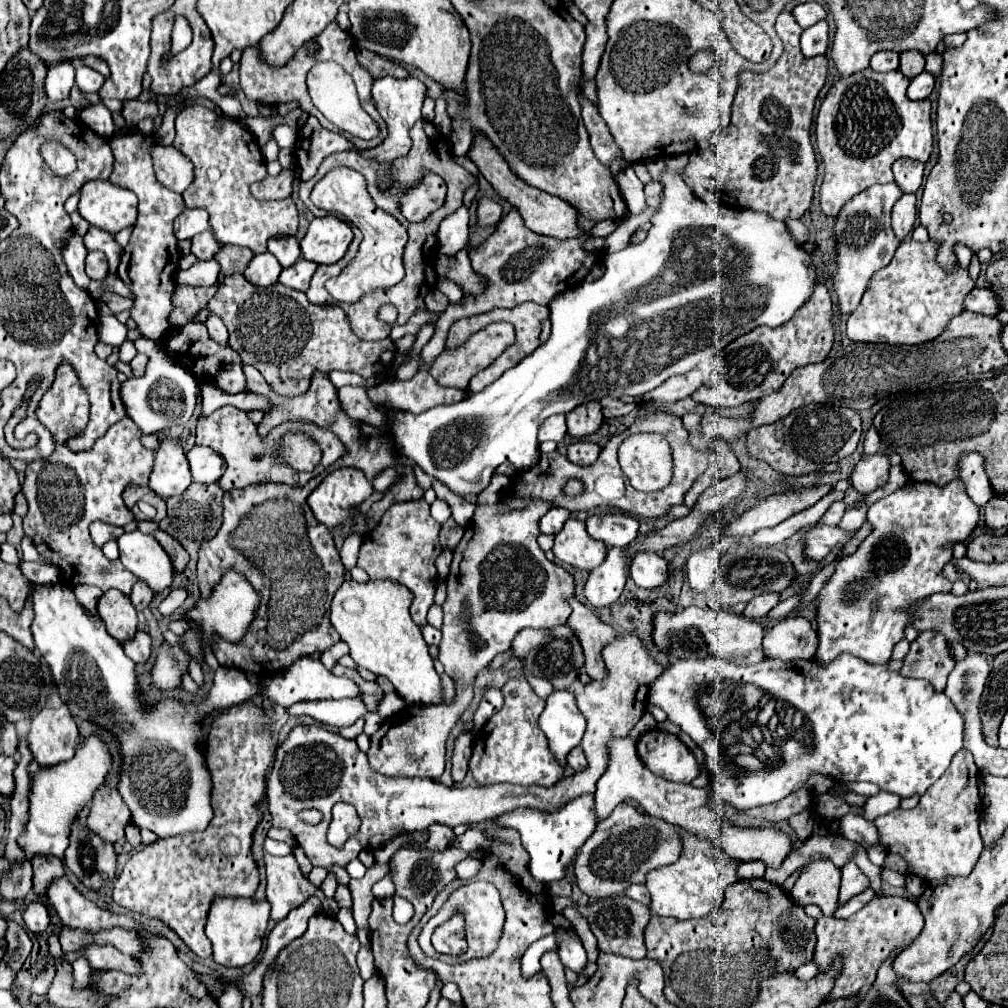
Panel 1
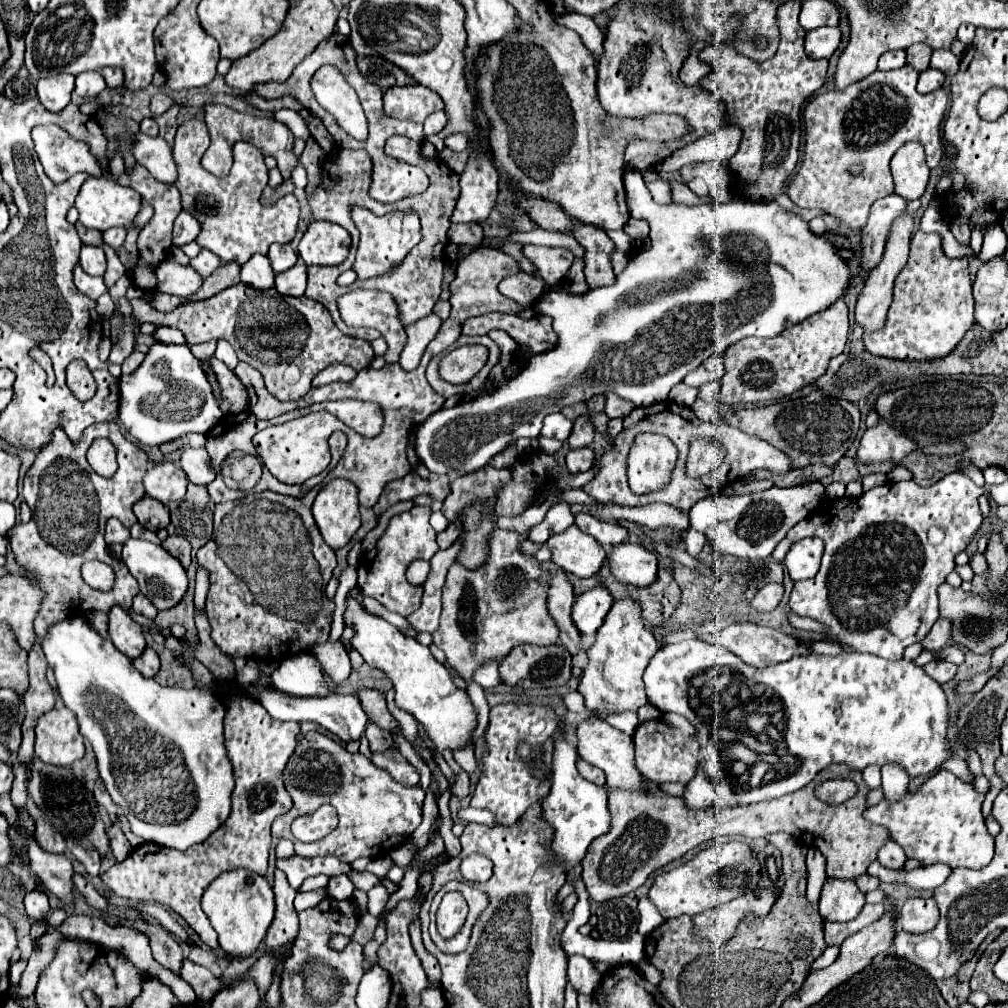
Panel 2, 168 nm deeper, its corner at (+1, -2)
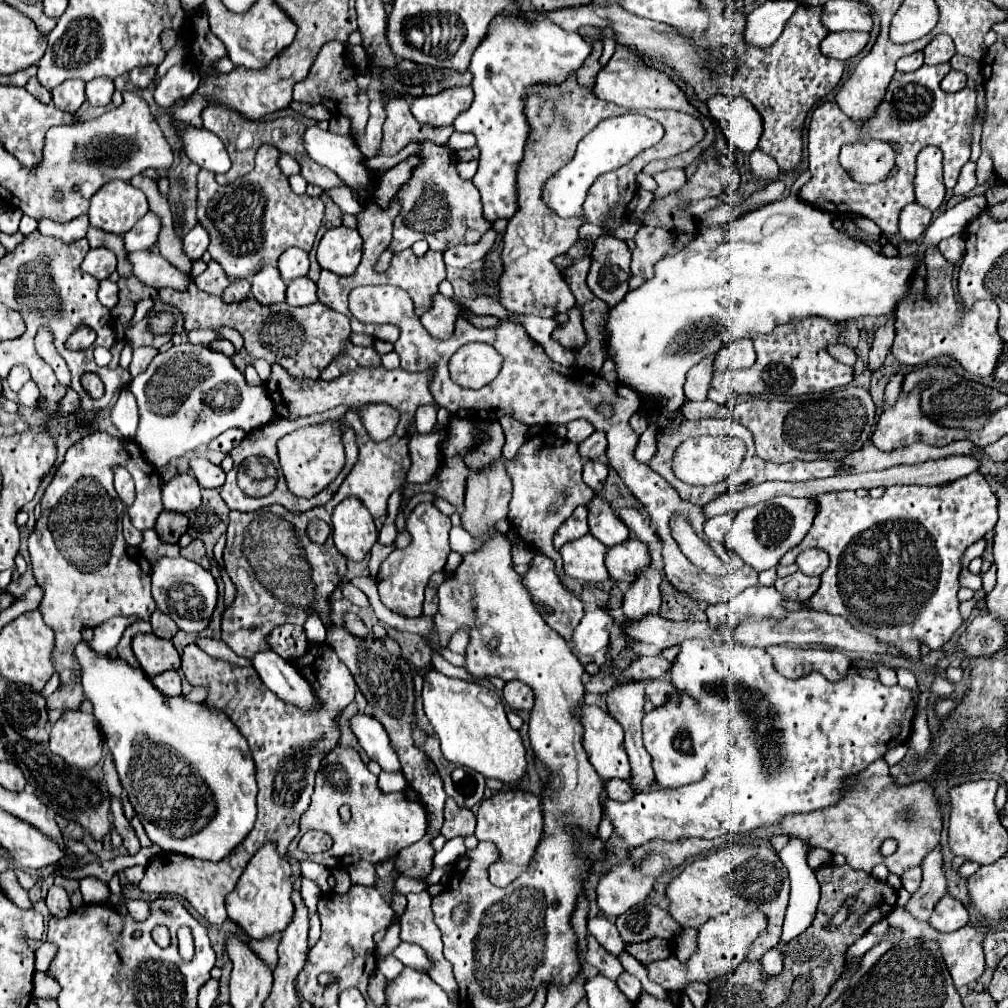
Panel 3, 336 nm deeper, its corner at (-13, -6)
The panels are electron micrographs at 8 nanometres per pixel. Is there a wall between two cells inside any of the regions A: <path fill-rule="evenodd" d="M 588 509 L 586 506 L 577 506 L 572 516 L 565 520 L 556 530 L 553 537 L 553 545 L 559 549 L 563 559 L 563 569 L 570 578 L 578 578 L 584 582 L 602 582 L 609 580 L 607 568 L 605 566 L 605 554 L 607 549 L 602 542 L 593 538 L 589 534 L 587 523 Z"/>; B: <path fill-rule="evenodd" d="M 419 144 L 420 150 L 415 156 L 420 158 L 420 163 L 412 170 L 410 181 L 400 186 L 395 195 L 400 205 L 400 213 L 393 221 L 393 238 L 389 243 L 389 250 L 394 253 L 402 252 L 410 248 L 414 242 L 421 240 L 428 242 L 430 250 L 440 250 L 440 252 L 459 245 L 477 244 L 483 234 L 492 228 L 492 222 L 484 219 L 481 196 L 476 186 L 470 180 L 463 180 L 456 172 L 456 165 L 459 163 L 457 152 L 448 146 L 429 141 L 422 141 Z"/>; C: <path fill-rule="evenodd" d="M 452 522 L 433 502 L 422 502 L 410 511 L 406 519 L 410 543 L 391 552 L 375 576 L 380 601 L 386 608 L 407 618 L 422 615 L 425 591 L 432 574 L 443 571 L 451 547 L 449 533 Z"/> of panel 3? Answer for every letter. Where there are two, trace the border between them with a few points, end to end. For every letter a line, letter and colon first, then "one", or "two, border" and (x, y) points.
A: two, border (588, 534), (586, 533), (571, 541), (567, 541), (559, 549)
B: one
C: one

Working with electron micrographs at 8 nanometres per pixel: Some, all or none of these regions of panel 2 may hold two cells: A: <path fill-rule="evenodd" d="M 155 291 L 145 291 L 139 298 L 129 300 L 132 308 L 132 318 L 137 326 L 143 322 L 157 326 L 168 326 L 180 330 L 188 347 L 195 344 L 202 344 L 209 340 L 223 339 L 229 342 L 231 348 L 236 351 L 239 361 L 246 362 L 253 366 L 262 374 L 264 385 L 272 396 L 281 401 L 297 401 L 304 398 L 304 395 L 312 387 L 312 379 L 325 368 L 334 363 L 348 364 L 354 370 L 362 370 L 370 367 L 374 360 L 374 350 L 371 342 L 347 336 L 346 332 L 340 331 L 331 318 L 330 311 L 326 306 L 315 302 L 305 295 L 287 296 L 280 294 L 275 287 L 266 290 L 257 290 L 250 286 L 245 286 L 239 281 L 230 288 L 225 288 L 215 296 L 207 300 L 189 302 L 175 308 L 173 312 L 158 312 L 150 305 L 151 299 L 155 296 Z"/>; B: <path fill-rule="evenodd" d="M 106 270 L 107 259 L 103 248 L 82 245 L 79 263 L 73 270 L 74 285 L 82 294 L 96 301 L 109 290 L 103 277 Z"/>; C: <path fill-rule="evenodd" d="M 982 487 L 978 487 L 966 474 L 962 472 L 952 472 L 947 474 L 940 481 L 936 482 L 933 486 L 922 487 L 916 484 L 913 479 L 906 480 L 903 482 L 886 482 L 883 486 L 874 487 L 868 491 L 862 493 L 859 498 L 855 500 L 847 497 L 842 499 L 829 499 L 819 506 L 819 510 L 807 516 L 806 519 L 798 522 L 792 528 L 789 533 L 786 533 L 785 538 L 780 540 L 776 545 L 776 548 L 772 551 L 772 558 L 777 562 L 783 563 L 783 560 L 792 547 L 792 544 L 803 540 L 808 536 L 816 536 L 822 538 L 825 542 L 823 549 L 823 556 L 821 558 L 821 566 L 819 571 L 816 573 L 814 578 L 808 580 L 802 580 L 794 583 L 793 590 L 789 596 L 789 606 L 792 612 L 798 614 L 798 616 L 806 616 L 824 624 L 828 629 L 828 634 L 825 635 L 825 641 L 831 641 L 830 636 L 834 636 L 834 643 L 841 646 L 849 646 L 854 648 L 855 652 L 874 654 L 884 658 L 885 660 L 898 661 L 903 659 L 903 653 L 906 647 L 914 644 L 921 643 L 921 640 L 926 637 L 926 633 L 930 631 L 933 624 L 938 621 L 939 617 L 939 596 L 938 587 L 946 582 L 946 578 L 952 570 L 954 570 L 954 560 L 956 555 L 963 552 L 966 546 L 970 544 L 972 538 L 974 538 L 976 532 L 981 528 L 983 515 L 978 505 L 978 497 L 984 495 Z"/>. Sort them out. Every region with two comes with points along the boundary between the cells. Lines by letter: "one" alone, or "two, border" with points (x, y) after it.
A: one
B: two, border (79, 263), (90, 275), (102, 277)
C: one

